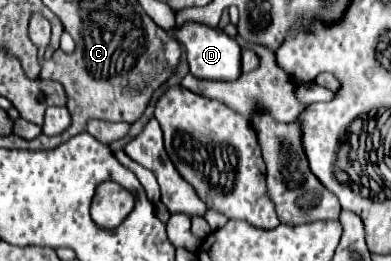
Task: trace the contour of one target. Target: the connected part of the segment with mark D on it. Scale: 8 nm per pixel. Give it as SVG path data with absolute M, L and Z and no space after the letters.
M184 24L182 28L174 28L174 36L180 44L186 46L190 72L202 80L218 80L218 82L234 82L242 74L242 48L240 44L224 34L218 28L210 28L204 24Z

